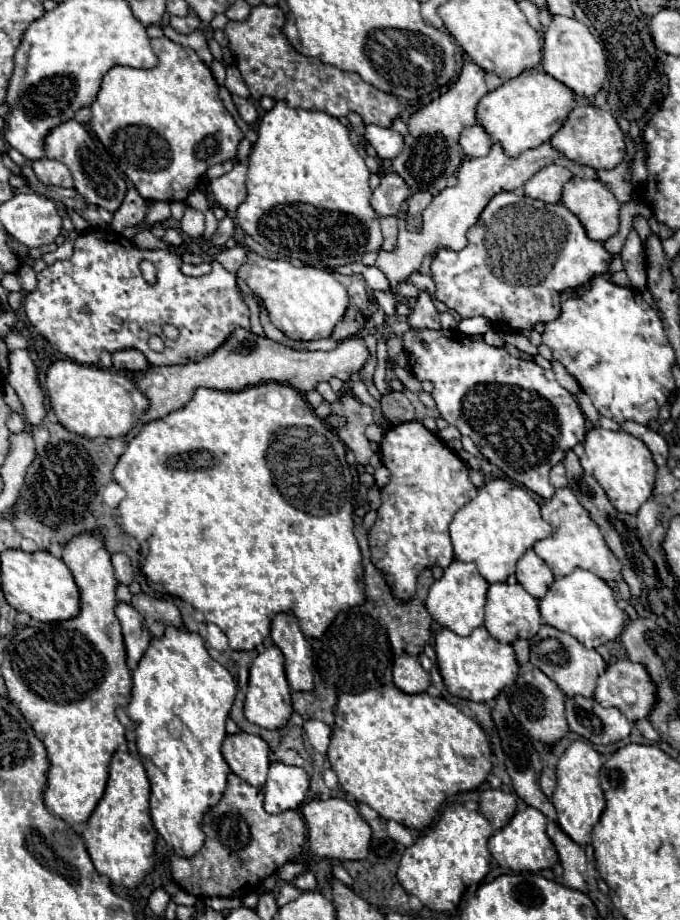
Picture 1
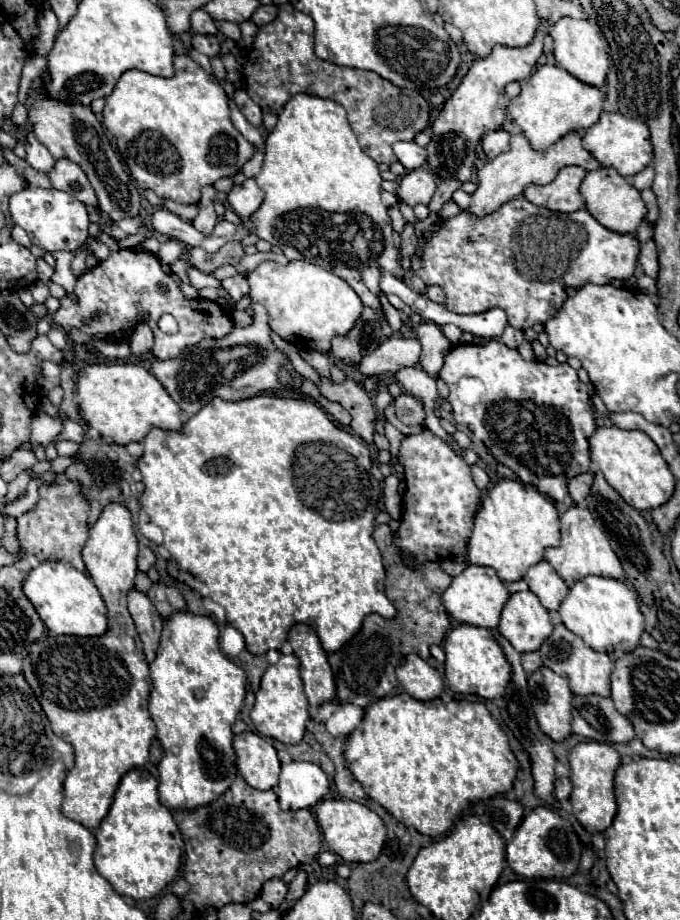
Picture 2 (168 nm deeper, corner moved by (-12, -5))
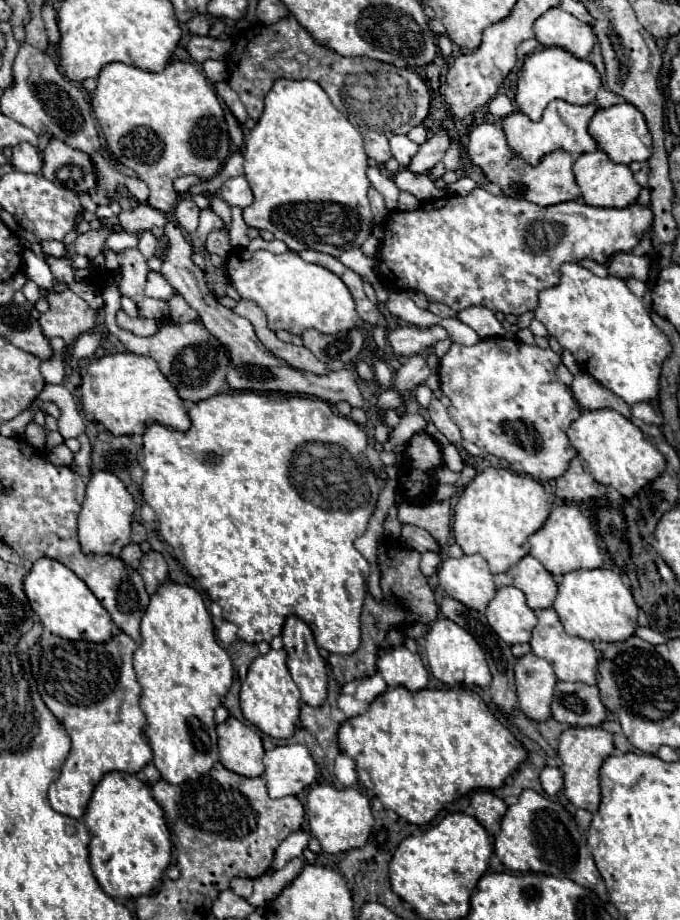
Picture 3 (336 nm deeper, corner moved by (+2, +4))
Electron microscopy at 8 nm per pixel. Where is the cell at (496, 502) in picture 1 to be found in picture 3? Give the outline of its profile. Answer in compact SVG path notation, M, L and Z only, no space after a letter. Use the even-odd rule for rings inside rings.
M485 469L463 489L453 513L453 535L465 555L481 555L493 573L505 573L529 553L527 537L541 529L549 517L549 501L543 485L531 475L509 469Z

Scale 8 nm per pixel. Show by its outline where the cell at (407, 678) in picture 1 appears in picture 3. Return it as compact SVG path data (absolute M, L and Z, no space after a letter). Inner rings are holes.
M405 645L389 651L381 651L377 657L377 671L383 675L387 687L405 687L409 691L425 689L429 673L417 653L411 653Z

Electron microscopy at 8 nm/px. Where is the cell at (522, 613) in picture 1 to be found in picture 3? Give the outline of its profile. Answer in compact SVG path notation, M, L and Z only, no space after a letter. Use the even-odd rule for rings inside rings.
M501 587L487 605L487 621L501 641L507 645L529 643L537 623L535 613L527 607L525 595L517 587Z

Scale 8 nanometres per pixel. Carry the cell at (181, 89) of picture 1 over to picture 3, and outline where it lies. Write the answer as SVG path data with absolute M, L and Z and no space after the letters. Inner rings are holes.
M173 61L161 73L141 71L125 63L109 63L101 69L97 77L97 89L91 95L91 107L101 125L109 151L125 167L133 169L141 181L147 183L151 191L147 203L157 211L171 213L171 209L175 207L179 195L173 189L173 181L177 177L197 175L203 181L213 179L229 157L231 141L223 107L215 95L213 83L193 63Z

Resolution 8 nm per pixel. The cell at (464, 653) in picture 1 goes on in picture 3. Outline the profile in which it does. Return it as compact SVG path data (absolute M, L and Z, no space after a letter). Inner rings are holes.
M439 617L437 621L431 623L431 627L425 635L425 653L427 653L427 661L429 661L433 677L445 685L487 687L491 683L491 673L489 673L489 667L485 661L485 653L481 651L479 643L465 629L461 629L457 623L449 621L445 617Z

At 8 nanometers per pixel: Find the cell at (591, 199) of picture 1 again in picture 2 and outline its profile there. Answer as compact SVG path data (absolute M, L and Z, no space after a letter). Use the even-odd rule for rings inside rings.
M599 168L595 172L587 172L587 176L581 182L579 192L585 198L587 212L591 216L595 216L595 220L599 224L603 224L607 230L617 232L617 234L635 234L647 212L647 208L639 196L639 190L633 188L613 168Z

